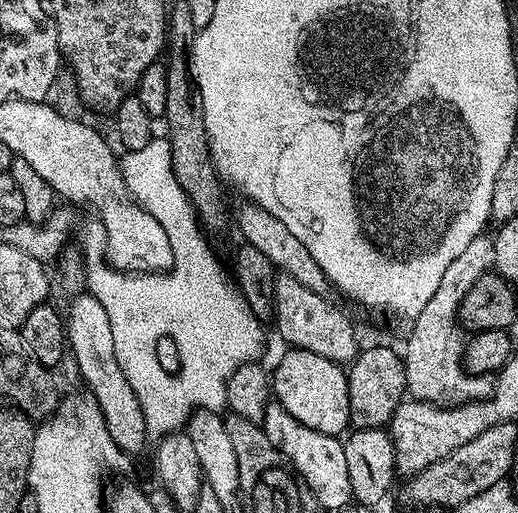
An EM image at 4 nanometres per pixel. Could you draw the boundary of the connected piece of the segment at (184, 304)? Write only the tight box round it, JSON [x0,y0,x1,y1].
[71,137,264,437]

